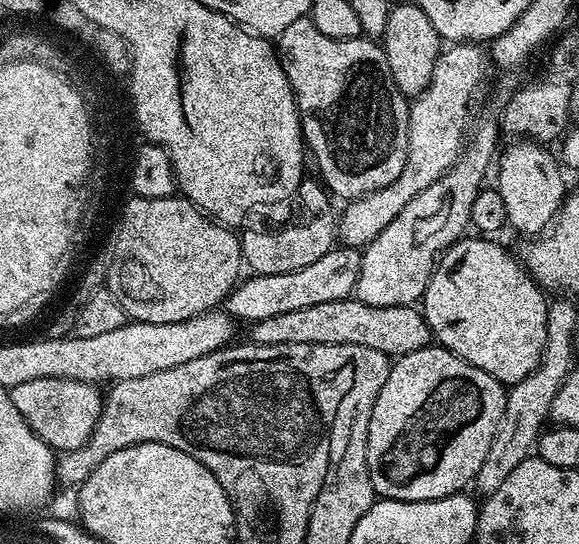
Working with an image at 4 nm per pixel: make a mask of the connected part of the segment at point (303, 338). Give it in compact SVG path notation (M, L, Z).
M349 298L346 300L335 300L334 302L314 302L314 306L302 306L302 310L289 310L286 314L274 314L270 318L262 318L251 325L251 343L262 346L286 346L287 344L321 344L322 346L370 346L370 350L378 350L390 358L399 358L406 354L414 354L414 350L422 350L433 343L434 337L430 326L426 322L423 311L416 306L366 306L361 300Z

